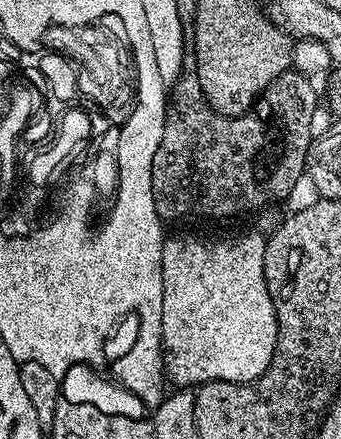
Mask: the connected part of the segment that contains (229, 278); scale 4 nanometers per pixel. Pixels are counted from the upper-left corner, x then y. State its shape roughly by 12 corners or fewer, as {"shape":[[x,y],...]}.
{"shape":[[267,232],[163,242],[171,384],[253,383]]}

